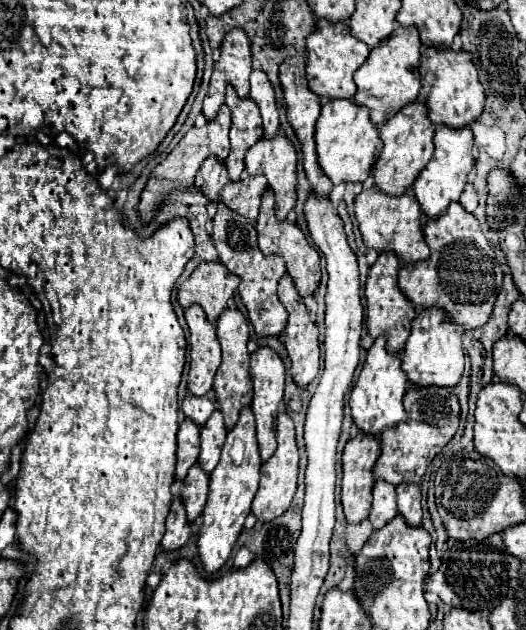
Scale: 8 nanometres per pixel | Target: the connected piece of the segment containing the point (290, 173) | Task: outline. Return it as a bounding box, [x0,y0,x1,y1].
[245,133,297,221]

